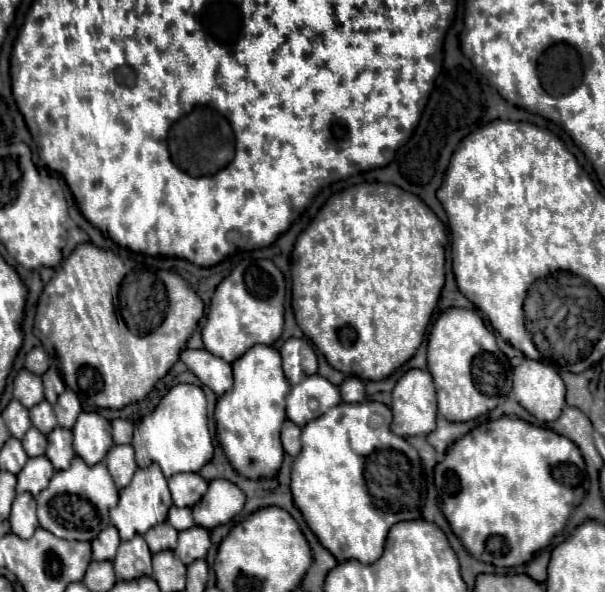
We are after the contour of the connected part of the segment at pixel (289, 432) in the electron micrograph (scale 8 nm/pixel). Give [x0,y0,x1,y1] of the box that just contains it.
[281,421,301,457]

